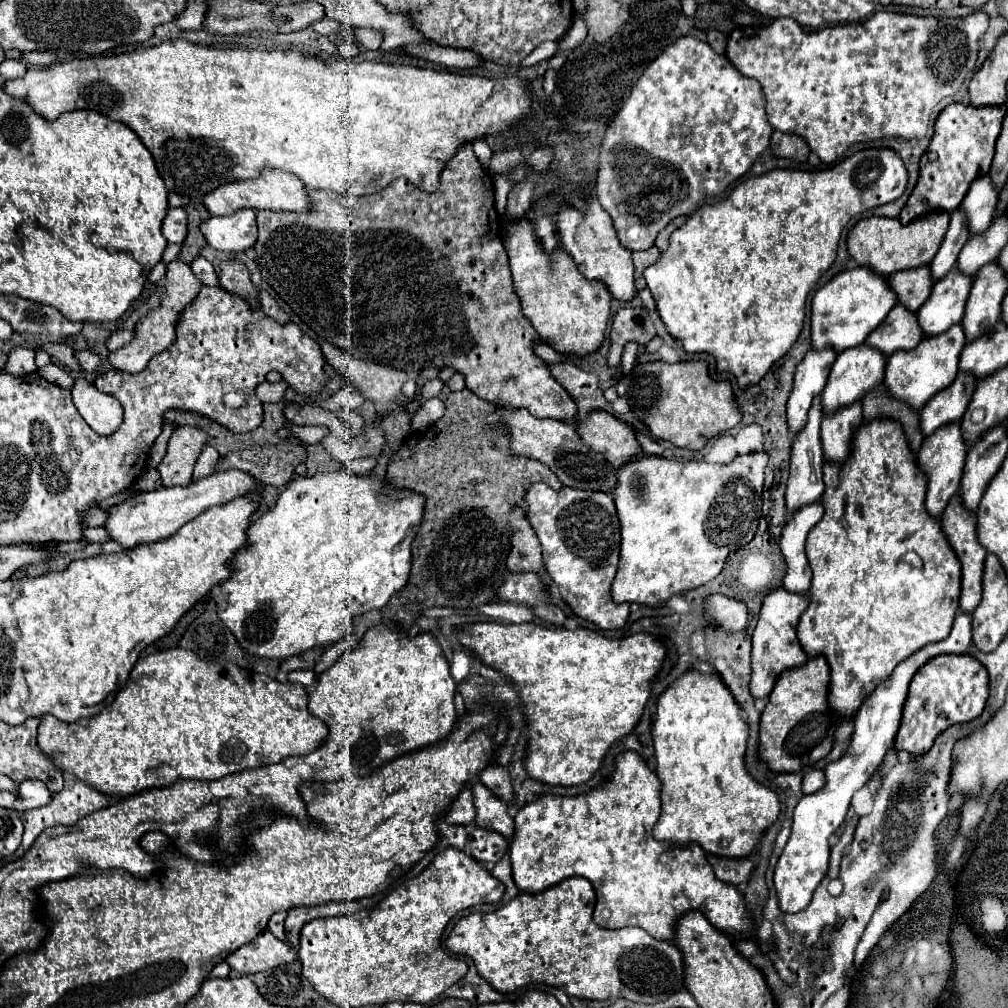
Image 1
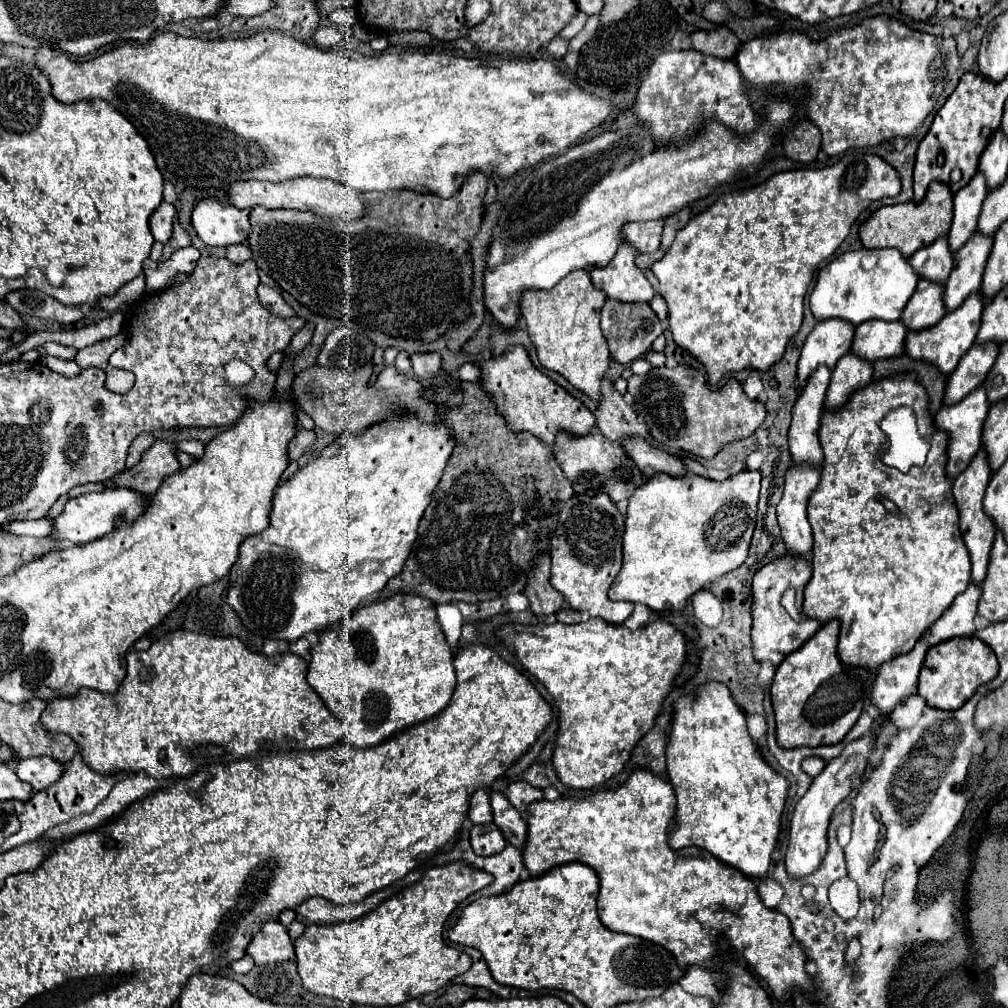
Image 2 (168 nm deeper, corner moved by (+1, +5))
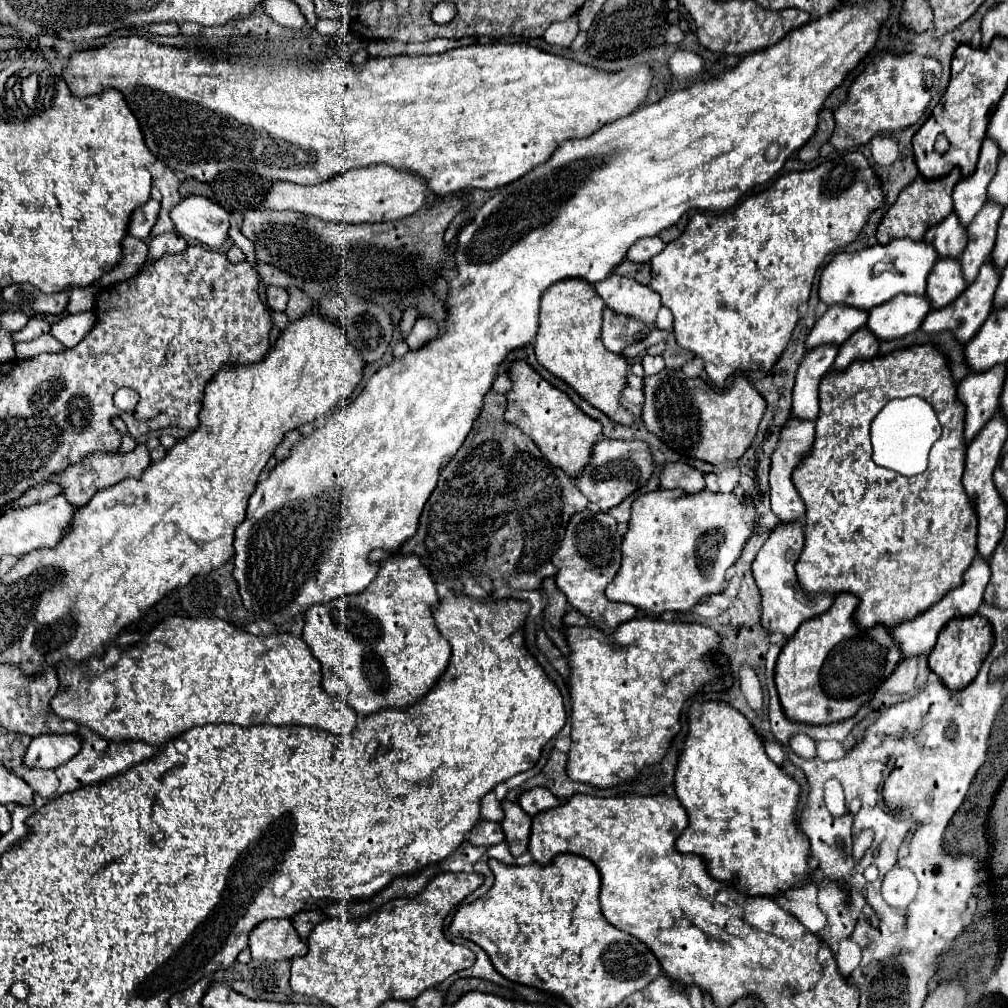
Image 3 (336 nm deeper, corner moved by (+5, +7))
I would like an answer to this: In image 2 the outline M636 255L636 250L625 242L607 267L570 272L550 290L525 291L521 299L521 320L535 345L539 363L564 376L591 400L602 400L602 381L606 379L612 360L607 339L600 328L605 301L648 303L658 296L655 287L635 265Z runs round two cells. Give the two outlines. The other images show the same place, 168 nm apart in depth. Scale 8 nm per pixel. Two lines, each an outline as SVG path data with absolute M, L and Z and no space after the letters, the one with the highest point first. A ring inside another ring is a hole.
M628 243L617 249L607 267L589 271L595 288L603 291L608 299L623 303L648 303L658 296L655 287L635 265L636 250Z
M573 271L553 286L550 290L525 291L520 307L523 324L535 345L539 363L555 373L561 374L574 388L587 394L591 400L602 400L602 381L609 372L610 355L607 339L600 328L600 314L608 299L603 291L597 290L589 271Z

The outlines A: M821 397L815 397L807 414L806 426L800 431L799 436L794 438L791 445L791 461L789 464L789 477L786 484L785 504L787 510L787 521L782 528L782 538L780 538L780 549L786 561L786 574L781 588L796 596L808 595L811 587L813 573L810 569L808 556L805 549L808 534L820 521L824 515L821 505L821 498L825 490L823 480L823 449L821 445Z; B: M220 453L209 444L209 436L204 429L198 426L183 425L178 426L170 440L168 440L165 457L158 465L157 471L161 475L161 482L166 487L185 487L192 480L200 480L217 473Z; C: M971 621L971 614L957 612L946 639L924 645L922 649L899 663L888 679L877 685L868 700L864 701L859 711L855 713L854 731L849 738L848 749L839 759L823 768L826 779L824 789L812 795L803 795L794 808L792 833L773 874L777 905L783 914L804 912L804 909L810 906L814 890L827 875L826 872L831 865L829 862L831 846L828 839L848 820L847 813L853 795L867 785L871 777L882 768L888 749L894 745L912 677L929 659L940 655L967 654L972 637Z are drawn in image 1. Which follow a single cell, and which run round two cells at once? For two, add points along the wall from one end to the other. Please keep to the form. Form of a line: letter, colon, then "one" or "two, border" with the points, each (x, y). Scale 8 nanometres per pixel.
A: two, border (820, 502), (816, 501), (806, 504), (788, 515)
B: two, border (208, 444), (201, 450), (195, 460), (192, 471), (193, 479)
C: one

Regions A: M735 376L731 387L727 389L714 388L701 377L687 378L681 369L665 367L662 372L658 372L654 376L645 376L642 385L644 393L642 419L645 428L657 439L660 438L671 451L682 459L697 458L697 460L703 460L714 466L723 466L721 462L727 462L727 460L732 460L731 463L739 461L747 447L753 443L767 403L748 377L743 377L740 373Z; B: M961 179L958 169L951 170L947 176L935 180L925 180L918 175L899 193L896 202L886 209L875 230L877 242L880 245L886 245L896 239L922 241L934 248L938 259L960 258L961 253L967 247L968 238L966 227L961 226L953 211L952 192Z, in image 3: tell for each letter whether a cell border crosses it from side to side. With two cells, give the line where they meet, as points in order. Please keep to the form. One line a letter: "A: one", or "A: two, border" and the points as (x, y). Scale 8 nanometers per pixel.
A: one
B: two, border (952, 210), (947, 217), (933, 225), (922, 236), (922, 240)

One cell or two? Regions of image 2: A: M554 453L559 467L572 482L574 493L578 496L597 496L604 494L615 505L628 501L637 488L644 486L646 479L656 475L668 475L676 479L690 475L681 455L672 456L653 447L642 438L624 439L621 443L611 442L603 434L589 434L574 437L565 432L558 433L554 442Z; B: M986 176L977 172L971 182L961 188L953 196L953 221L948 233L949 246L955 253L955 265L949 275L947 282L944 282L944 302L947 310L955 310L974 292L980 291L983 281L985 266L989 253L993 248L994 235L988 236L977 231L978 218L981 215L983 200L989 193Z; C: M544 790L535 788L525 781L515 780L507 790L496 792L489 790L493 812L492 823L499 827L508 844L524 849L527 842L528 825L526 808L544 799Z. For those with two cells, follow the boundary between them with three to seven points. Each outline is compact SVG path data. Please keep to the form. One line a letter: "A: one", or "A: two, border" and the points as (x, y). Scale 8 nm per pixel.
A: two, border (621, 443), (621, 447), (646, 478)
B: two, border (976, 231), (964, 242), (955, 253)
C: two, border (504, 792), (507, 799), (524, 816)

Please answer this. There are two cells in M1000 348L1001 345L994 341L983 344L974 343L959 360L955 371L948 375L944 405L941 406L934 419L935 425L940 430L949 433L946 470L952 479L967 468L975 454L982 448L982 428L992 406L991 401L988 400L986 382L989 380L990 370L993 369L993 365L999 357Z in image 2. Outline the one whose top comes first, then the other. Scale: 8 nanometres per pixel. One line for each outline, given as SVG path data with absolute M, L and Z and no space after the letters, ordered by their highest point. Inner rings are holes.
M974 343L963 358L959 360L955 371L948 375L945 389L944 405L959 403L975 388L986 384L990 370L993 369L999 357L1001 345L989 343Z
M984 384L975 388L968 396L965 396L964 400L959 400L959 403L942 405L934 416L935 425L940 430L949 433L946 470L952 479L959 476L967 468L975 454L982 448L982 428L992 406L991 401L988 400L986 387L987 384Z

